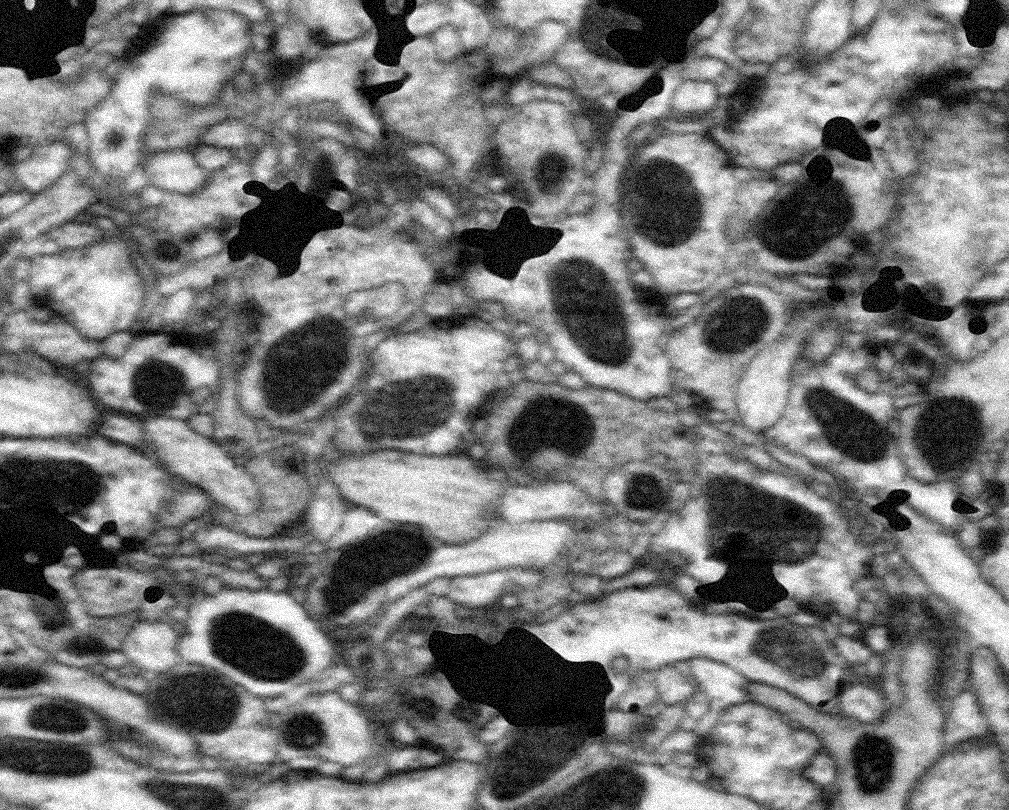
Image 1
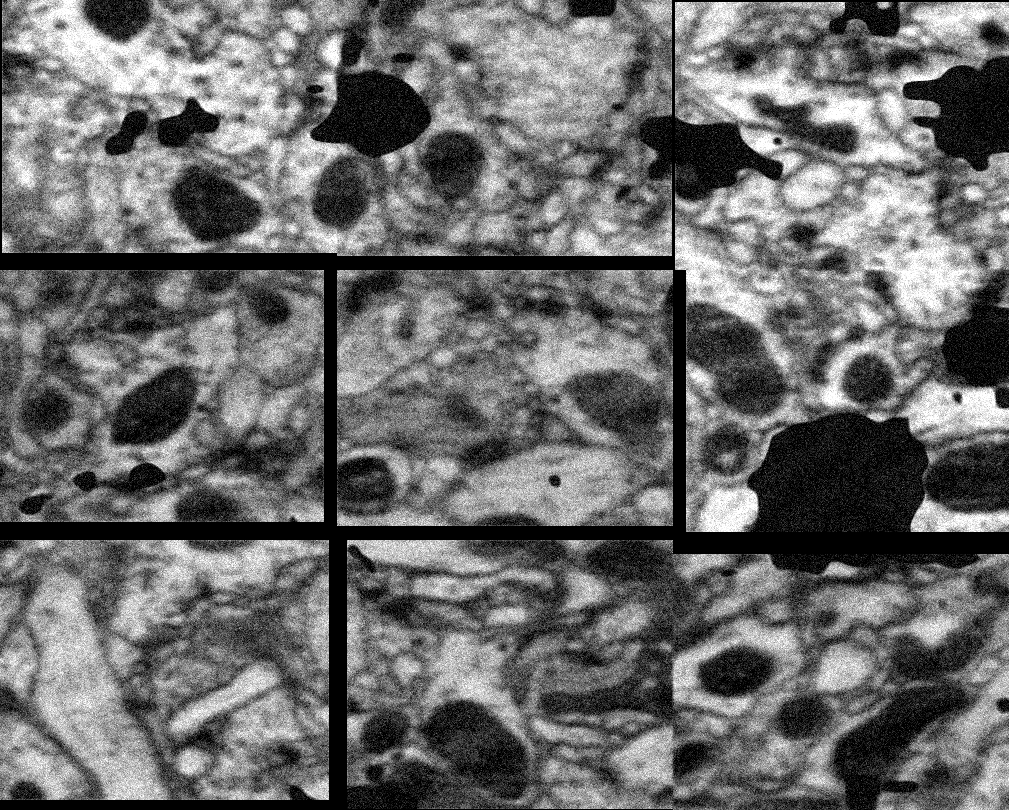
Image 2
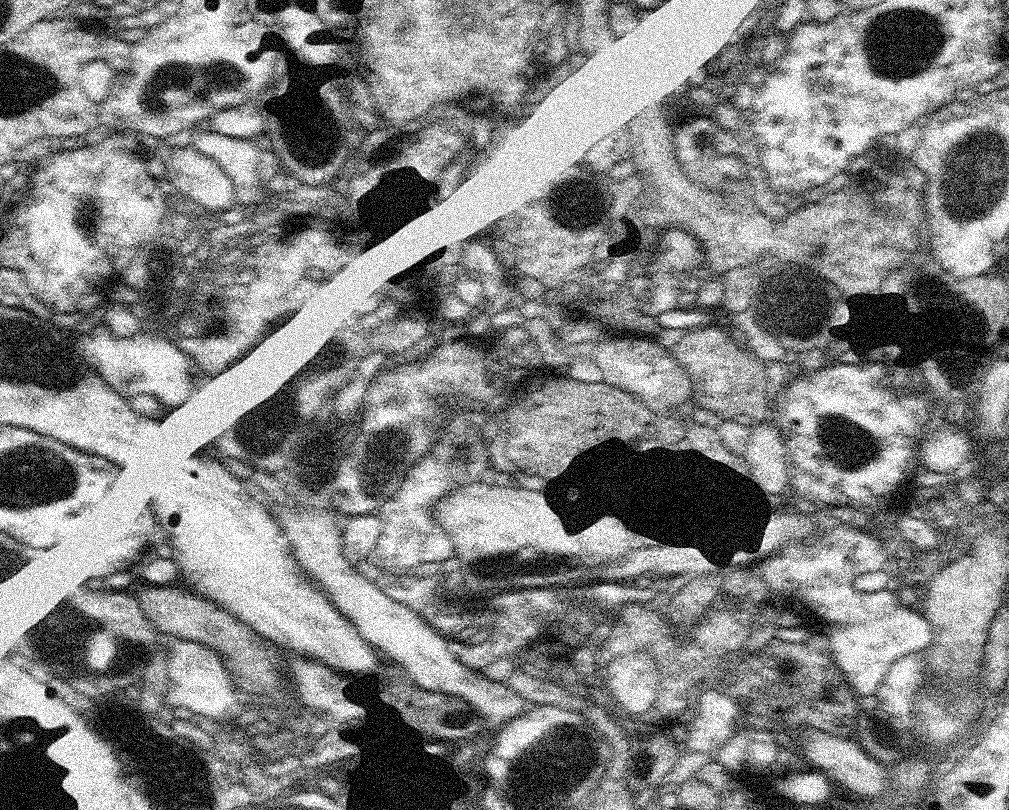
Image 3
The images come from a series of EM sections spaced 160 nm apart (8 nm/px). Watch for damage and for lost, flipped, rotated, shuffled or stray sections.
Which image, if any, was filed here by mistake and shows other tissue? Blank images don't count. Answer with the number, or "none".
none

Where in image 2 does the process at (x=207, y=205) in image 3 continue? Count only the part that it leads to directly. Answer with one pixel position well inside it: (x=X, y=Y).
(x=818, y=184)

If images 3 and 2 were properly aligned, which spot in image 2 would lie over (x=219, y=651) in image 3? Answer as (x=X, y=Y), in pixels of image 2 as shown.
(x=807, y=643)

